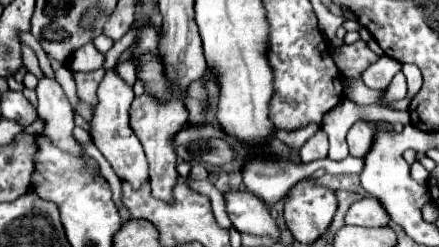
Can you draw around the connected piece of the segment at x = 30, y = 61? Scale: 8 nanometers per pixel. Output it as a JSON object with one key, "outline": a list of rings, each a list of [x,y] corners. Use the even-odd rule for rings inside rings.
{"outline":[[[22,45],[24,49],[22,49],[22,53],[24,53],[24,65],[26,65],[26,69],[30,71],[30,73],[34,73],[38,79],[42,79],[42,69],[38,67],[38,59],[36,59],[36,55],[34,55],[34,51],[30,49],[30,47],[26,47],[26,45]]]}

